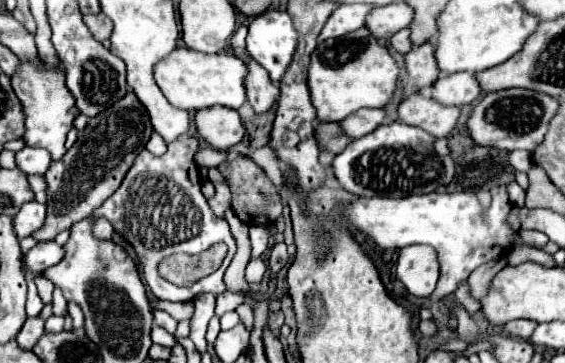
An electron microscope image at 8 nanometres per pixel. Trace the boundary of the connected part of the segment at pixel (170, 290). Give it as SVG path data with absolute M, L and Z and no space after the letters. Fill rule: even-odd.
M182 135L172 145L168 145L168 151L162 157L154 157L150 151L144 149L136 157L130 171L126 173L120 189L92 213L94 219L106 217L112 223L112 227L134 247L142 265L146 285L158 299L166 301L194 301L194 297L200 293L214 293L214 295L224 293L226 291L224 271L228 269L236 253L236 243L228 229L226 219L218 219L212 213L200 191L200 173L194 163L194 153L198 145L200 145L198 139ZM214 243L228 245L224 267L220 267L214 275L208 275L206 279L190 287L172 285L158 275L156 267L162 261L162 257L168 257L172 253L200 255Z

